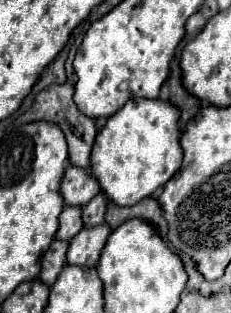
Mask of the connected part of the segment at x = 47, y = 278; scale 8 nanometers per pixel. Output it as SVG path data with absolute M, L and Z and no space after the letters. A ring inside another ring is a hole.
M54 239L50 249L46 251L44 259L42 259L42 271L40 271L40 279L46 285L52 285L56 281L56 277L60 275L64 263L66 263L66 249L68 249L68 241L60 241Z

